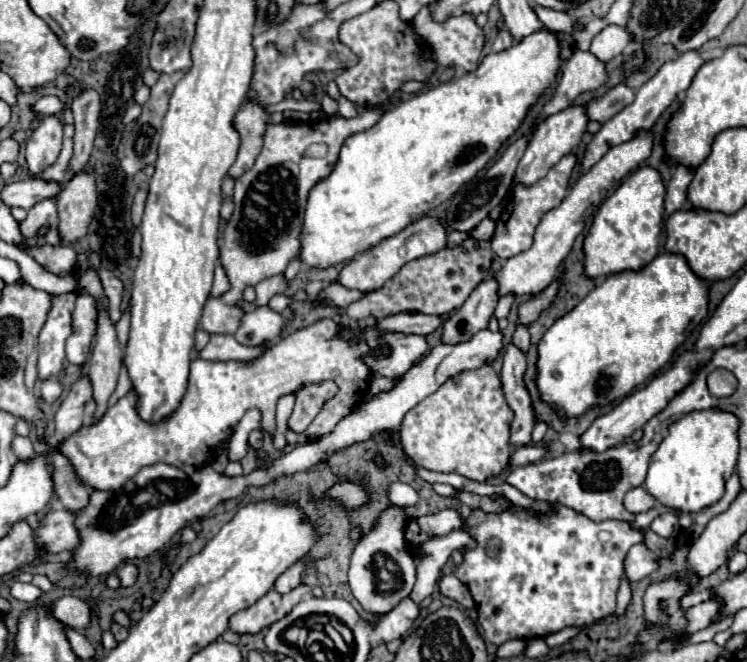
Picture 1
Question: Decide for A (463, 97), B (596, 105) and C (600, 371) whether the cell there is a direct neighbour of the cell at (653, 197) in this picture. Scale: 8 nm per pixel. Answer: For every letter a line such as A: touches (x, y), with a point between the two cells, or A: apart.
A: apart
B: apart
C: touches (629, 269)

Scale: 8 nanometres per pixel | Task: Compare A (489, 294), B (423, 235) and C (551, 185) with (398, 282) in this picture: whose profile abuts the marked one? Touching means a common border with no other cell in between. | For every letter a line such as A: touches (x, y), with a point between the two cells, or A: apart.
A: touches (470, 293)
B: touches (401, 267)
C: touches (492, 250)

